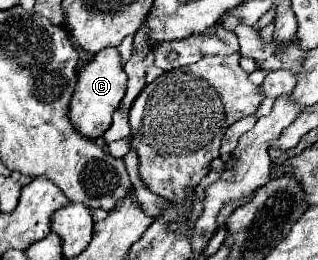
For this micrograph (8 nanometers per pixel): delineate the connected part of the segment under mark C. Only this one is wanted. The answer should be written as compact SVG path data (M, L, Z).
M107 47L99 51L93 57L93 61L79 71L77 87L69 109L69 121L77 125L77 133L85 133L85 137L93 137L93 139L103 137L103 133L111 127L111 117L125 95L125 83L127 83L127 75L121 67L121 57L115 47Z

